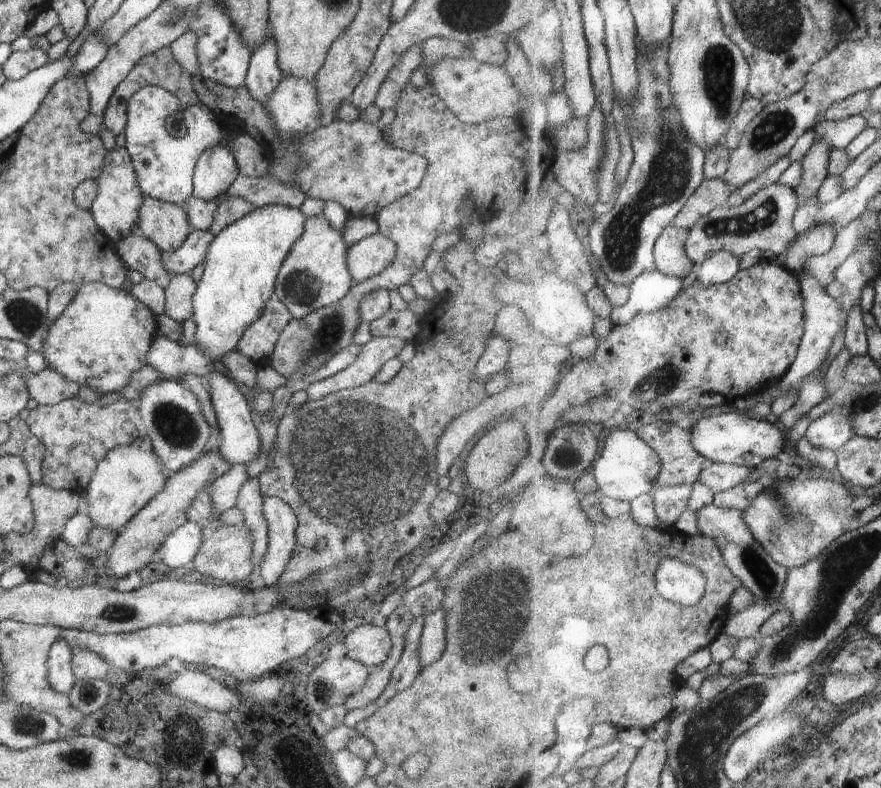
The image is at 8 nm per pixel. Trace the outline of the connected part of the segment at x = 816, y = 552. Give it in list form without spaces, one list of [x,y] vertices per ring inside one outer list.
[[[810,461],[798,478],[785,477],[765,489],[745,512],[747,522],[779,563],[789,570],[804,567],[819,558],[844,530],[850,530],[844,524],[850,524],[856,514],[852,510],[852,494],[844,498],[848,490],[852,489],[839,476]]]

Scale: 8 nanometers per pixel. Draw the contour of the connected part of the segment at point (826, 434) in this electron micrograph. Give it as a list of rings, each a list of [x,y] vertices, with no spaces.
[[[836,408],[812,421],[806,436],[815,446],[840,453],[855,437],[847,416],[850,409]]]

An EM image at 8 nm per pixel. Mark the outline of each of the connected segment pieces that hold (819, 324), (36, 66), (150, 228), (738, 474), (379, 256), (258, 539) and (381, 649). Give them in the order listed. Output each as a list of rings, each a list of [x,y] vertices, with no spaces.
[[[808,270],[800,275],[802,282],[802,294],[806,300],[805,316],[806,316],[806,333],[799,349],[799,356],[796,358],[794,365],[790,368],[790,372],[780,382],[747,398],[736,399],[733,408],[744,411],[745,408],[754,407],[758,402],[766,402],[772,404],[775,399],[783,393],[794,388],[796,382],[802,383],[810,374],[814,374],[820,366],[828,362],[828,356],[834,352],[834,348],[838,338],[848,333],[850,318],[854,307],[848,307],[842,299],[834,299],[830,296],[817,281],[816,277],[809,273]]]
[[[39,47],[12,52],[10,58],[1,66],[7,80],[20,81],[29,73],[39,70],[49,62],[49,56]]]
[[[143,198],[134,233],[150,240],[160,252],[178,250],[192,231],[183,206]]]
[[[708,459],[699,481],[720,493],[733,490],[741,483],[747,483],[752,474],[753,469],[747,465],[720,463]]]
[[[380,232],[362,238],[346,252],[348,270],[354,282],[358,284],[386,270],[394,258],[396,258],[396,244]]]
[[[257,477],[246,480],[240,488],[236,507],[242,512],[245,524],[252,534],[254,548],[252,553],[253,568],[261,566],[264,554],[268,548],[268,528],[262,516],[262,492]]]
[[[372,623],[344,631],[341,640],[346,646],[346,657],[361,662],[367,668],[380,666],[388,658],[392,642],[384,627]]]

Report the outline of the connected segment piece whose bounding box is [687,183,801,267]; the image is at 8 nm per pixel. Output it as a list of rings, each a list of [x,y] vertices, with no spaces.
[[[777,183],[758,192],[741,206],[721,205],[711,214],[704,216],[690,230],[687,254],[701,267],[710,256],[723,249],[730,250],[740,258],[754,249],[759,249],[763,253],[780,255],[789,251],[791,245],[795,244],[800,236],[794,227],[795,217],[800,208],[801,201],[798,192],[783,183]]]

